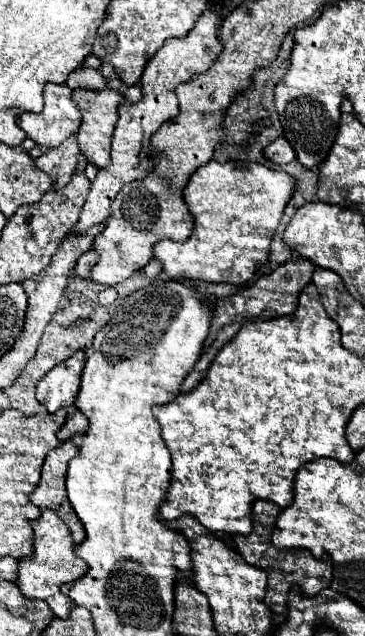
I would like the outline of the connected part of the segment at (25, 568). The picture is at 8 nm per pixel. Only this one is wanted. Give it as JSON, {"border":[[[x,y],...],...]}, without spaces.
{"border":[[[44,509],[42,515],[30,523],[30,527],[34,529],[34,551],[30,557],[20,559],[16,585],[20,587],[20,593],[24,597],[46,601],[56,617],[66,619],[70,615],[72,601],[66,595],[62,595],[60,585],[76,581],[78,577],[86,575],[88,565],[86,561],[74,555],[74,541],[72,541],[70,529],[58,519],[58,515],[52,509]]]}

